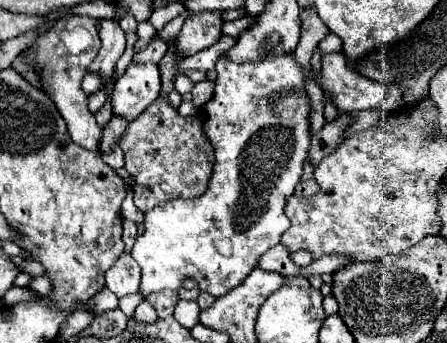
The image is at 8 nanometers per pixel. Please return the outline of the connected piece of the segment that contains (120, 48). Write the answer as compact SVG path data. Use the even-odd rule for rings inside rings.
M100 18L98 20L98 36L102 40L102 46L98 50L98 56L92 60L90 70L96 70L102 74L104 80L108 80L114 74L116 60L122 56L126 48L126 36L120 24L112 18Z

